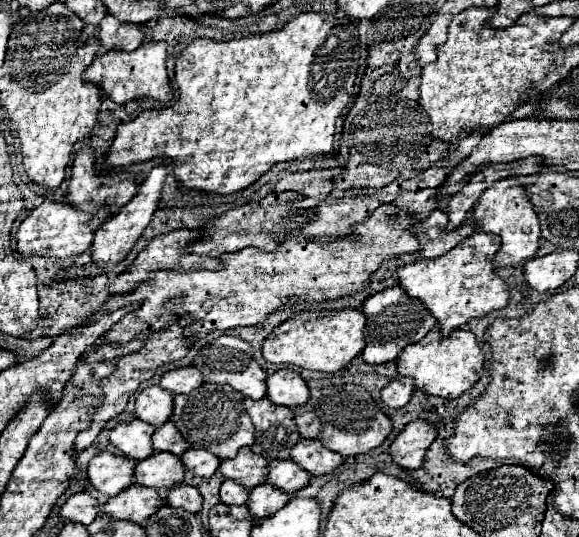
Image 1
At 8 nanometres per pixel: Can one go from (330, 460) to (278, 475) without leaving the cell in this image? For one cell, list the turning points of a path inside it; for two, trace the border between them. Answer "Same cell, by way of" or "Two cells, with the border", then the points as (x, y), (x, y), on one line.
Two cells, with the border (291, 459), (294, 460), (296, 464), (299, 464), (302, 468), (305, 468), (306, 472), (309, 472), (313, 477)

